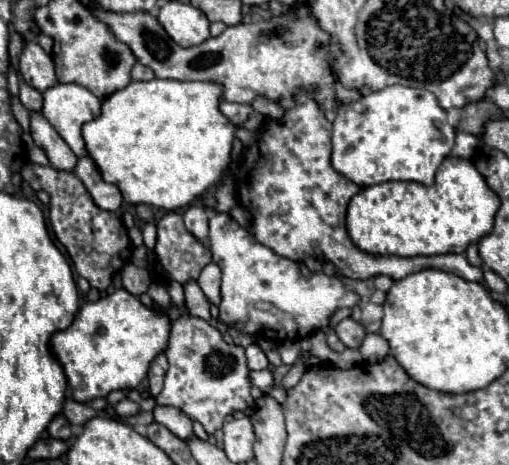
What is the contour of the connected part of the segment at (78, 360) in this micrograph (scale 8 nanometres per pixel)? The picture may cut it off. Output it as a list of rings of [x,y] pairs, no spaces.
[[[119,288],[97,302],[87,302],[67,330],[53,334],[51,350],[61,360],[69,386],[75,388],[73,398],[89,402],[113,390],[137,388],[153,358],[167,350],[169,332],[171,320],[161,308],[147,308],[137,296]]]

